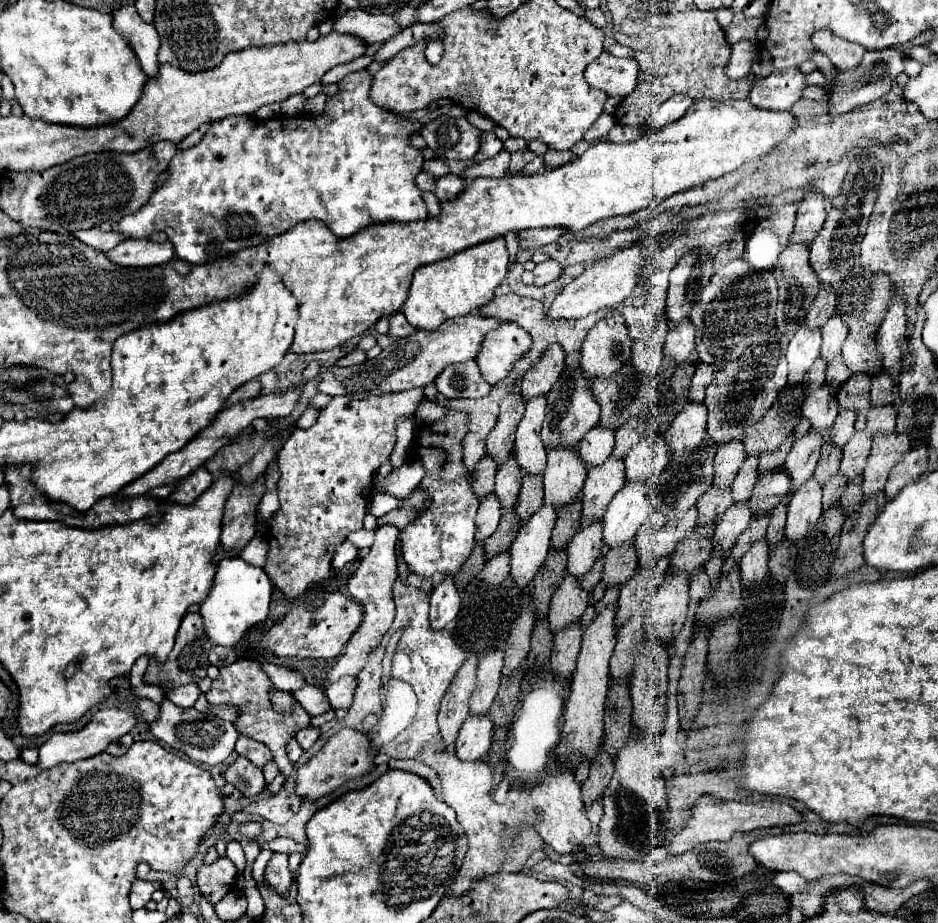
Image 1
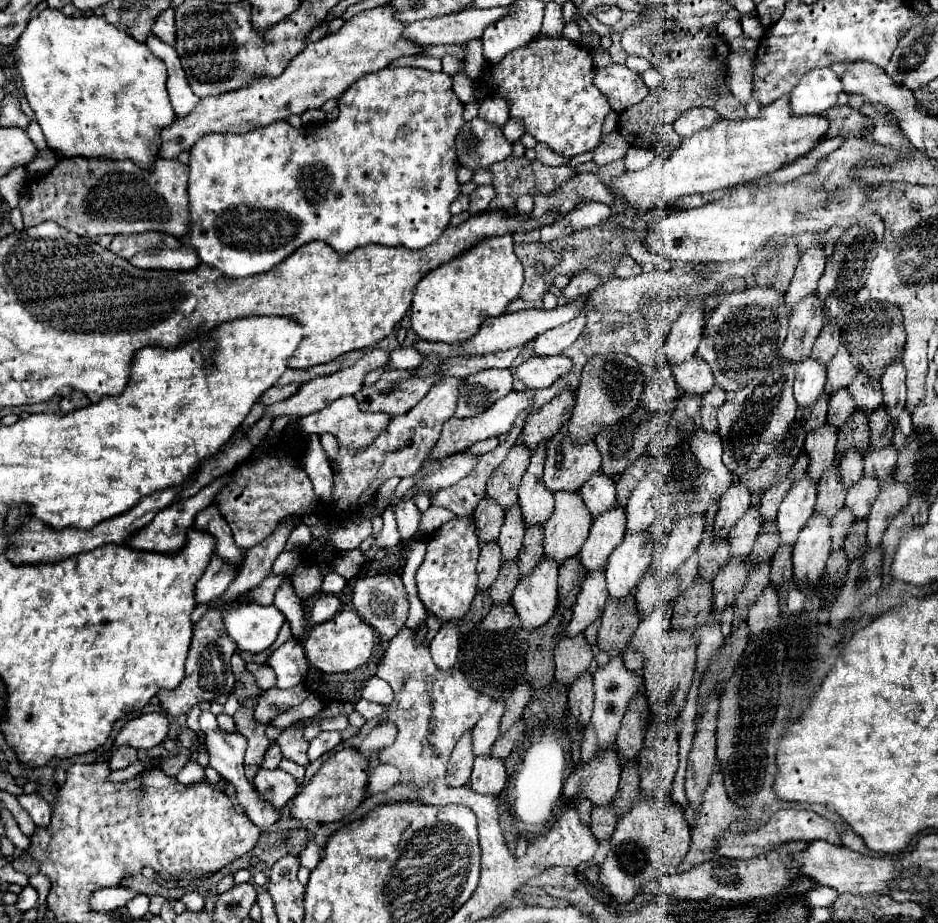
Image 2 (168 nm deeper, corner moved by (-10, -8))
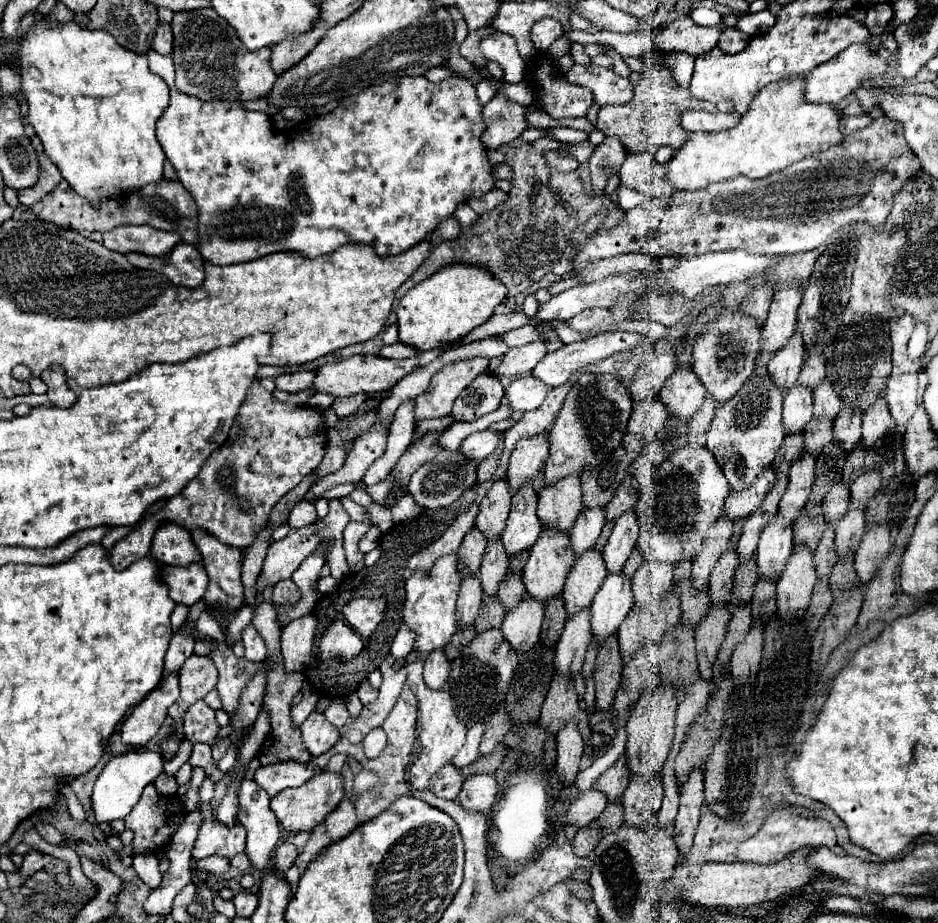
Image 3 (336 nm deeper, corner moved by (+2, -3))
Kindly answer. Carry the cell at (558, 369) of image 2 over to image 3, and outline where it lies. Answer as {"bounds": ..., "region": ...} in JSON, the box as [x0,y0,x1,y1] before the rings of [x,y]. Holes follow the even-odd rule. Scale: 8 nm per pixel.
{"bounds":[533,332,649,386],"region":[[[605,332],[605,334],[599,334],[599,336],[593,336],[589,340],[583,340],[583,342],[573,342],[573,344],[563,344],[559,350],[555,352],[549,352],[547,356],[541,358],[541,362],[533,368],[533,376],[537,380],[541,380],[543,384],[549,384],[549,386],[561,386],[563,382],[567,382],[567,378],[579,370],[581,366],[585,364],[591,364],[591,362],[597,362],[597,360],[603,360],[615,352],[621,352],[621,350],[629,350],[641,342],[649,340],[647,336],[641,336],[641,334],[627,334],[627,332]]]}

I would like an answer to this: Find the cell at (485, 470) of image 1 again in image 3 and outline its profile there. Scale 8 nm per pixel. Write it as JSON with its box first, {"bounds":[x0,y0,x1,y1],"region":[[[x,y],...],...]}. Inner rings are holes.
{"bounds":[457,528,487,576],"region":[[[473,528],[473,532],[469,532],[469,536],[465,536],[465,540],[461,542],[461,548],[457,550],[459,570],[463,576],[479,570],[485,544],[487,544],[487,540],[485,540],[485,536],[481,536],[481,532],[477,532],[477,528]]]}

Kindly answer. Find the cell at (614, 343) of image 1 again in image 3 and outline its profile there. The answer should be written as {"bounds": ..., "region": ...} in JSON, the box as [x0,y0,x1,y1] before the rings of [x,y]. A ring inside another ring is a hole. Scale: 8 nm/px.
{"bounds":[545,374,631,482],"region":[[[581,374],[567,394],[549,432],[551,448],[545,466],[545,482],[555,482],[567,474],[581,474],[585,466],[601,466],[607,454],[619,446],[621,436],[627,430],[631,408],[631,394],[615,374]]]}

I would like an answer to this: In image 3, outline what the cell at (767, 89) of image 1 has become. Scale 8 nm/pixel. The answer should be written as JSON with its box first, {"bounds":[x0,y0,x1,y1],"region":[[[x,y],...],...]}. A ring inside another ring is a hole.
{"bounds":[803,44,887,106],"region":[[[851,44],[849,48],[845,48],[845,52],[841,52],[839,56],[835,56],[833,60],[819,64],[813,72],[807,74],[803,92],[805,92],[805,100],[809,100],[811,104],[829,104],[835,106],[837,102],[841,102],[845,96],[849,96],[855,88],[859,88],[867,78],[883,74],[887,70],[887,60],[881,58],[879,54],[875,54],[869,44]]]}

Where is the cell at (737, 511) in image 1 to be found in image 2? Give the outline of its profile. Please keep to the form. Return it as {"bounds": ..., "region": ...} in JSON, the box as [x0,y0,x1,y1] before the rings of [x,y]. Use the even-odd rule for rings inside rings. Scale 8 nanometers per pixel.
{"bounds":[713,559,747,613],"region":[[[729,559],[727,567],[713,581],[713,613],[723,613],[727,607],[733,607],[737,593],[747,581],[747,563]]]}

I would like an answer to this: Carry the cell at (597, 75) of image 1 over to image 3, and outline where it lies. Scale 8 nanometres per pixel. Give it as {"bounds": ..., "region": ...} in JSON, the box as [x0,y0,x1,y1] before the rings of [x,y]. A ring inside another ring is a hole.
{"bounds":[565,64,633,106],"region":[[[573,64],[573,68],[565,74],[565,78],[577,86],[589,88],[599,106],[609,106],[609,104],[619,106],[627,104],[633,98],[631,80],[603,66]]]}

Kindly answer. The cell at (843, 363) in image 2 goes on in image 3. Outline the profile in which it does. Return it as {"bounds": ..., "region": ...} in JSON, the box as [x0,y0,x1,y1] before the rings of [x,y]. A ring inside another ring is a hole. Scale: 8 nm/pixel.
{"bounds":[813,380,841,418],"region":[[[823,380],[815,390],[813,390],[813,402],[815,402],[815,416],[819,418],[835,418],[841,410],[841,400],[833,390],[833,384]]]}

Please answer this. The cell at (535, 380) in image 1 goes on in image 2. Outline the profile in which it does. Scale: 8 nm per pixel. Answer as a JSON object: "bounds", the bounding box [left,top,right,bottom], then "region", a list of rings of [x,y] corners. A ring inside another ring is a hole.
{"bounds":[521,391,575,451],"region":[[[563,391],[551,403],[547,403],[545,407],[531,413],[527,417],[527,423],[525,423],[525,429],[521,435],[523,445],[529,451],[535,451],[539,445],[547,443],[563,425],[569,423],[573,405],[575,405],[575,393]]]}

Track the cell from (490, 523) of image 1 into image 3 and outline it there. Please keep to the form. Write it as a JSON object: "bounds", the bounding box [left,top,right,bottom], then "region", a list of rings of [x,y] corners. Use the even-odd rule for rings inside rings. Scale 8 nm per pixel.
{"bounds":[457,574,483,626],"region":[[[469,574],[469,578],[463,578],[459,600],[457,600],[457,624],[459,626],[467,626],[475,622],[481,598],[483,598],[483,588],[481,588],[479,574]]]}

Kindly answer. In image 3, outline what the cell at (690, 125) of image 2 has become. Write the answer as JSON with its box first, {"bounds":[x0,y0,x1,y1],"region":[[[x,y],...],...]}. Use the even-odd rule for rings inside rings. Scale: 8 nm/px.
{"bounds":[681,110,741,132],"region":[[[689,110],[681,116],[681,128],[687,132],[719,132],[733,128],[739,122],[741,114],[737,112],[703,112],[703,110]]]}

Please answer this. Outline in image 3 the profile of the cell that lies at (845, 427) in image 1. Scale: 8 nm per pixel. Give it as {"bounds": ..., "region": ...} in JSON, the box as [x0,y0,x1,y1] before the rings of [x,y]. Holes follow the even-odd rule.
{"bounds":[823,482,849,524],"region":[[[837,482],[829,488],[825,500],[823,500],[823,514],[825,520],[835,524],[835,520],[845,512],[849,502],[849,486],[845,482]]]}

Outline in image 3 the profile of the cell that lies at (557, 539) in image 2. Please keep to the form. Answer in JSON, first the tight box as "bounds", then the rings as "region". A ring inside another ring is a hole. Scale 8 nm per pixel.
{"bounds":[523,528,575,602],"region":[[[543,528],[541,536],[529,550],[529,560],[523,568],[527,594],[541,602],[561,594],[573,562],[575,552],[569,536],[553,536],[553,528]]]}

